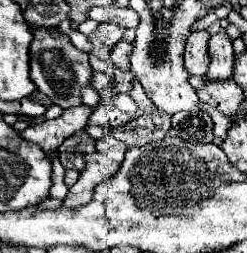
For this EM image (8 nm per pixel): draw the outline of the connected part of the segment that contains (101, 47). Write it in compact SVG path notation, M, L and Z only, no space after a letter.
M113 21L101 23L101 25L89 35L89 39L91 39L91 43L93 43L93 53L95 53L99 59L107 61L109 55L113 53L113 49L115 49L115 45L121 41L123 31L125 31L125 29L123 29L121 25L117 25L117 23L113 23Z

